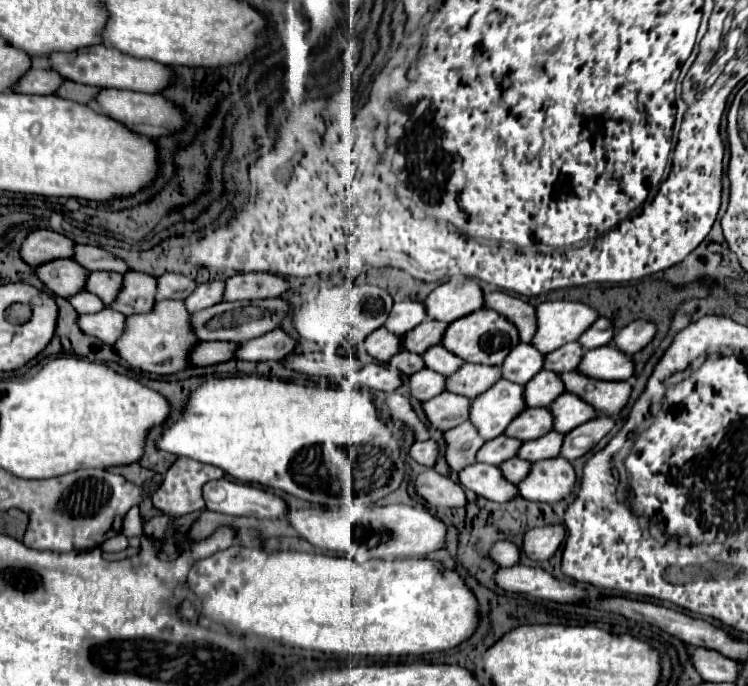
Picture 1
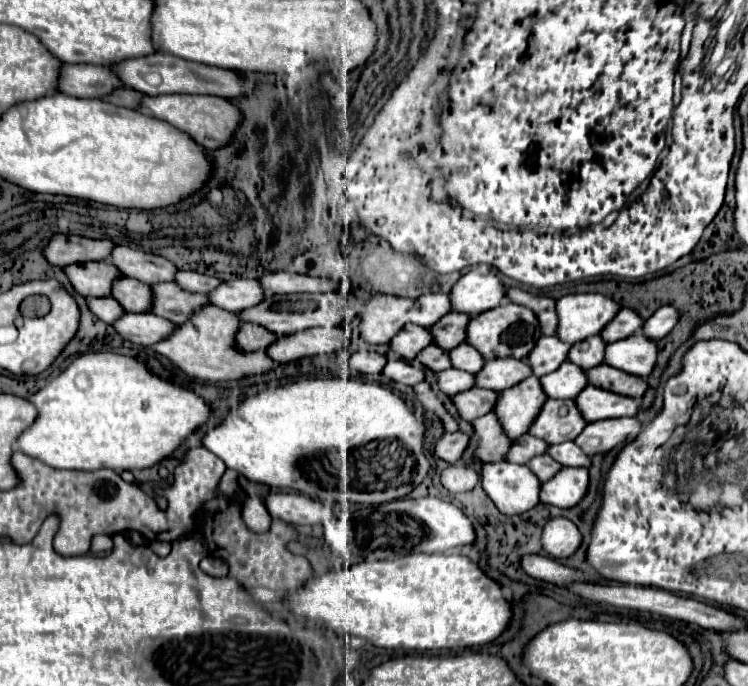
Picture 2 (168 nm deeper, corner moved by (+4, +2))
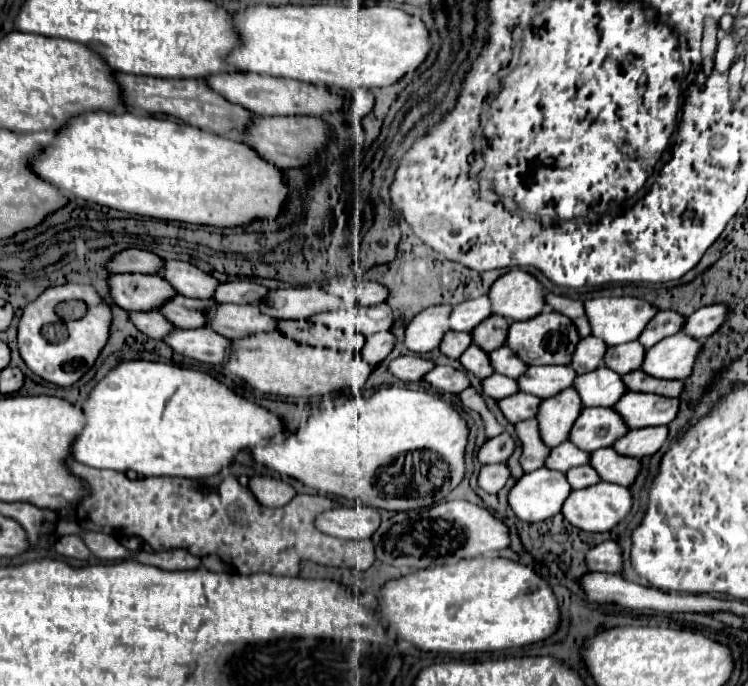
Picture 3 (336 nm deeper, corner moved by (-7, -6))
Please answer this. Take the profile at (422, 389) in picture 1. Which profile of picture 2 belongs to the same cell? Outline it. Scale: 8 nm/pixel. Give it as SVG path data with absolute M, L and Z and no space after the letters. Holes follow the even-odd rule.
M456 368L436 372L436 388L442 394L454 396L454 394L458 394L462 390L472 388L472 386L474 386L474 374L468 374L468 372L456 370Z

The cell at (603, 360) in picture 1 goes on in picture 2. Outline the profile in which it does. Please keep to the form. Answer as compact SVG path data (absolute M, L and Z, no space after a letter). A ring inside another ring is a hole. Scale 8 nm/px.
M634 332L632 336L628 336L624 340L606 344L604 364L644 378L652 372L656 354L658 354L656 342L646 338L640 332Z

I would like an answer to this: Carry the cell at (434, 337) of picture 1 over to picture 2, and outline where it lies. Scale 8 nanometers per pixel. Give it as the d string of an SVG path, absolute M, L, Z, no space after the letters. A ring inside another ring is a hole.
M448 312L442 316L434 326L430 326L430 334L434 338L434 344L442 350L450 350L464 342L464 332L470 316L460 312Z

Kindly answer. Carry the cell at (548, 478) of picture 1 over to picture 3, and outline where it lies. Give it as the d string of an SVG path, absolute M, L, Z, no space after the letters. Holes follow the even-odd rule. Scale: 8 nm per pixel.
M601 482L591 488L573 490L571 496L565 500L561 512L579 530L597 534L597 532L613 530L631 512L631 506L633 506L633 496L631 496L629 488L619 486L619 484L611 484L611 482Z

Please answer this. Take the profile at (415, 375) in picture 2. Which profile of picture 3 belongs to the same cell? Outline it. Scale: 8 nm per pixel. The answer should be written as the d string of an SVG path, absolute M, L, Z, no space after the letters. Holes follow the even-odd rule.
M437 366L437 368L433 368L425 376L425 382L431 384L433 388L437 388L439 392L449 392L449 394L459 394L465 388L471 386L469 372L465 368L457 370L453 366Z

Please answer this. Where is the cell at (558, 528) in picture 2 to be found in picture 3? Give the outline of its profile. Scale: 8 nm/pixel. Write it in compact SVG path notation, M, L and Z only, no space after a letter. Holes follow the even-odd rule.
M603 542L587 552L589 570L621 574L623 572L623 548L617 542Z

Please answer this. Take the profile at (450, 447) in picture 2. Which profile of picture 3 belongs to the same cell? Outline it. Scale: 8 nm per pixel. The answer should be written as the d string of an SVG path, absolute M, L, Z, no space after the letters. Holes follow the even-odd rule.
M503 432L501 436L487 440L487 444L479 450L479 462L481 464L507 462L515 452L515 446L517 446L517 440L509 432Z

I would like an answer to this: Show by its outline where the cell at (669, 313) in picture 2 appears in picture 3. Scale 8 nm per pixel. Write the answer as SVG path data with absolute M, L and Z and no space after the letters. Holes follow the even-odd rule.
M727 304L703 306L701 310L697 310L687 318L683 332L697 340L707 340L707 336L715 334L723 326L729 314L731 314L731 308Z

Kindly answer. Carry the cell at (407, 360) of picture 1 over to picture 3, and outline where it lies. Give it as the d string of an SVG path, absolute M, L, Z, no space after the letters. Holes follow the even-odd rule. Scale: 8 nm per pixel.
M471 346L471 350L467 350L461 358L459 358L459 362L473 374L473 376L479 376L479 378L487 378L487 376L491 376L493 372L495 372L495 368L491 366L491 362L489 362L489 354L485 354L485 352L481 352L481 348L479 346Z

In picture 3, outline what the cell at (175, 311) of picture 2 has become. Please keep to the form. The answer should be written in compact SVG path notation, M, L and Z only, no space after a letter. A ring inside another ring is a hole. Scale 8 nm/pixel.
M217 304L211 310L211 328L227 338L253 336L255 332L273 332L279 320L259 312L259 308L247 304Z

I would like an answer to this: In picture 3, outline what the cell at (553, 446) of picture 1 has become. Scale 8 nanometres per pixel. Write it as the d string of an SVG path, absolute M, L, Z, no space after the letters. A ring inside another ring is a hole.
M599 448L591 456L591 466L607 482L631 486L641 472L641 460L617 454L613 448Z

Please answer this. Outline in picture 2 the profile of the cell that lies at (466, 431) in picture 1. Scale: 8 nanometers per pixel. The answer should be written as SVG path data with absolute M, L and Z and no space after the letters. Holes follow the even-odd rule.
M488 412L486 416L480 416L470 424L474 428L474 436L478 438L478 446L476 446L474 456L480 462L502 460L502 456L508 450L508 446L512 444L512 440L508 436L504 436L504 432L500 430L496 416L492 412Z

